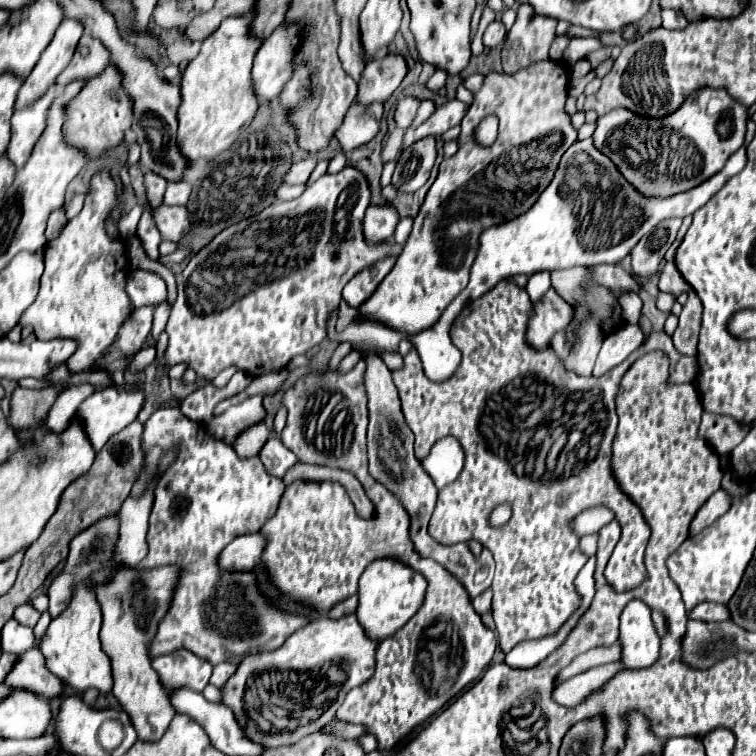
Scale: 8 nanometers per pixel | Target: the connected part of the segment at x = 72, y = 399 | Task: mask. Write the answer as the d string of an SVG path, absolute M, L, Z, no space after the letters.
M79 384L79 386L73 386L73 388L67 388L63 390L57 400L53 402L49 414L47 414L47 420L45 420L45 426L51 430L51 432L63 432L63 428L67 428L67 422L69 418L77 412L79 404L93 394L93 386L91 384Z

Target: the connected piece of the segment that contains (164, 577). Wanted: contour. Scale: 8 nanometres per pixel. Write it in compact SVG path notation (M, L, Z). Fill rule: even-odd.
M119 568L111 584L97 586L97 598L103 610L101 644L113 664L113 696L129 714L141 742L157 742L169 726L169 720L177 714L169 702L165 688L159 684L157 672L151 668L147 644L155 636L159 620L167 612L171 592L175 588L177 568L155 568L143 572L143 580L131 568Z

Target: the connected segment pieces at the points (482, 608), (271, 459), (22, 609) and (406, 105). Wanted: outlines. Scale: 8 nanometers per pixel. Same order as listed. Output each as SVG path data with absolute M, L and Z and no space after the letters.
M487 590L487 592L481 592L477 598L473 598L473 608L475 608L475 612L483 618L485 614L489 614L491 612L491 590Z
M269 438L269 440L267 440L267 444L263 446L259 458L261 458L263 466L267 468L267 472L269 472L271 476L275 476L275 478L283 478L285 472L287 472L289 468L293 468L293 464L297 462L295 454L289 452L289 450L283 446L283 442L281 442L281 440L275 440L275 438Z
M23 604L23 606L19 606L19 608L15 610L15 620L17 620L19 624L31 626L31 628L37 624L39 616L41 616L41 614L39 614L31 604Z
M409 96L409 98L403 98L399 104L397 104L397 110L395 110L395 124L397 128L405 130L409 128L409 124L415 120L415 114L417 114L417 108L419 108L419 100Z

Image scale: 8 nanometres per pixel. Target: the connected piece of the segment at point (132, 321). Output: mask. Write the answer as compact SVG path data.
M139 308L127 318L127 324L119 330L119 340L115 340L115 352L123 352L123 356L133 356L139 352L151 332L153 308Z

